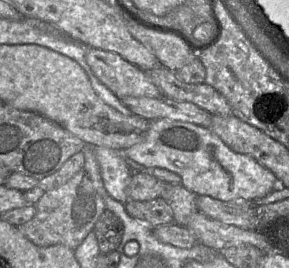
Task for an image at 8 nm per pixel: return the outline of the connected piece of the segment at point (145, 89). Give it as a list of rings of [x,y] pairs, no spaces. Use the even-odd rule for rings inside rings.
[[[88,48],[85,56],[93,74],[118,98],[162,96],[145,71],[117,53]]]

